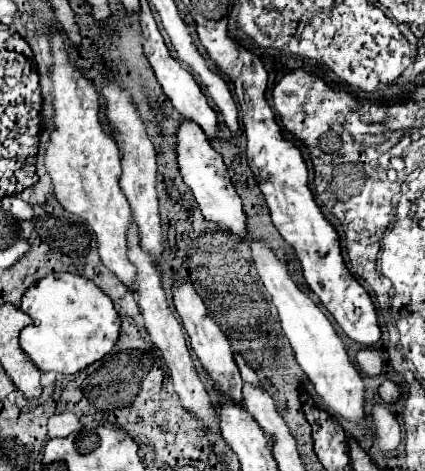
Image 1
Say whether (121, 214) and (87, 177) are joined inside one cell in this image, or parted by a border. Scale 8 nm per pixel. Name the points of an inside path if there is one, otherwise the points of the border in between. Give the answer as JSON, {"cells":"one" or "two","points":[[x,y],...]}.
{"cells":"one","points":[[123,214],[119,221]]}

